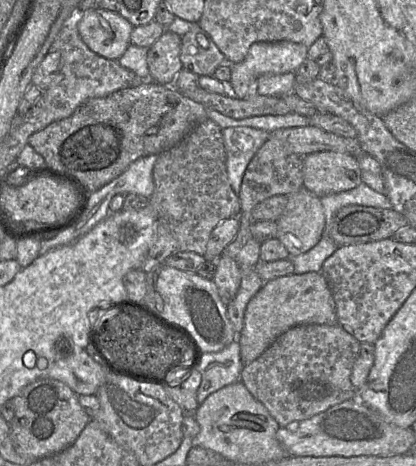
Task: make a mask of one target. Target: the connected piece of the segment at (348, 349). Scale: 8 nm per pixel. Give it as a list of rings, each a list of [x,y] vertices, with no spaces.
[[[339,324],[298,325],[281,333],[261,356],[243,365],[240,381],[254,398],[266,407],[279,426],[286,427],[292,422],[309,419],[336,404],[355,397],[356,389],[351,382],[351,373],[359,350],[360,342]]]

